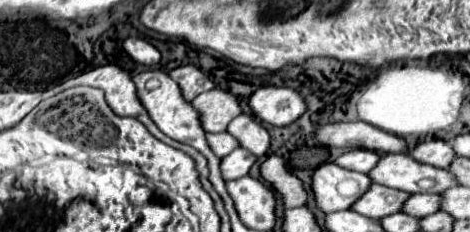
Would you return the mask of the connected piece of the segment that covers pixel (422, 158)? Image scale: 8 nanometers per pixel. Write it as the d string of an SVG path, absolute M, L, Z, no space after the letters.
M430 140L416 144L408 156L412 156L416 162L430 164L436 168L448 168L448 164L454 160L454 150L444 140Z

